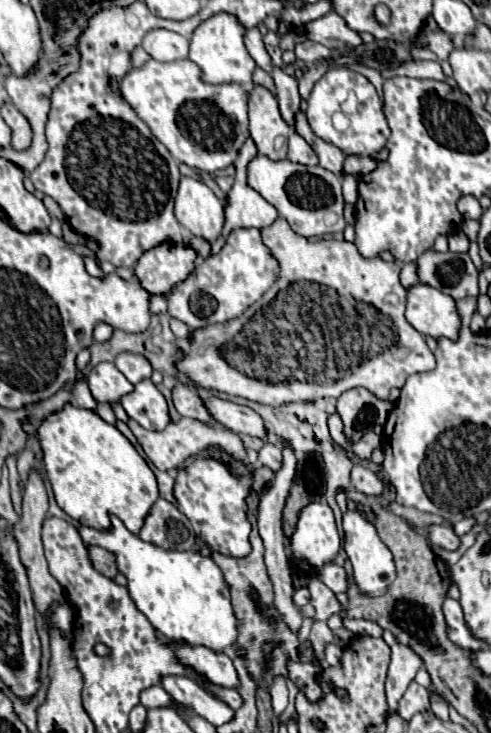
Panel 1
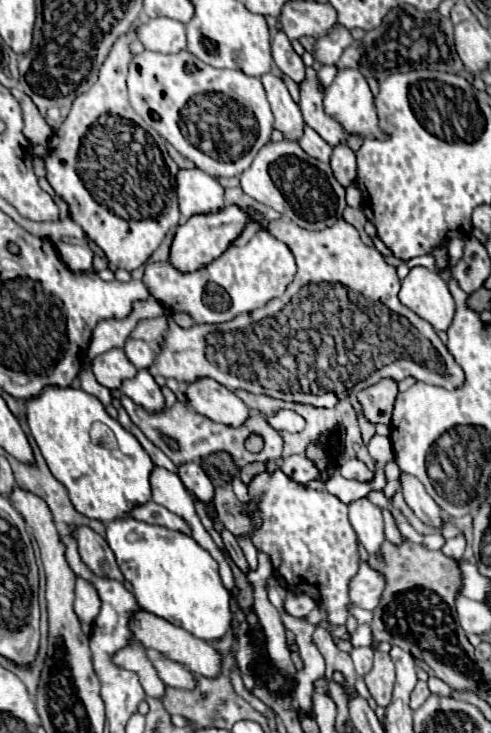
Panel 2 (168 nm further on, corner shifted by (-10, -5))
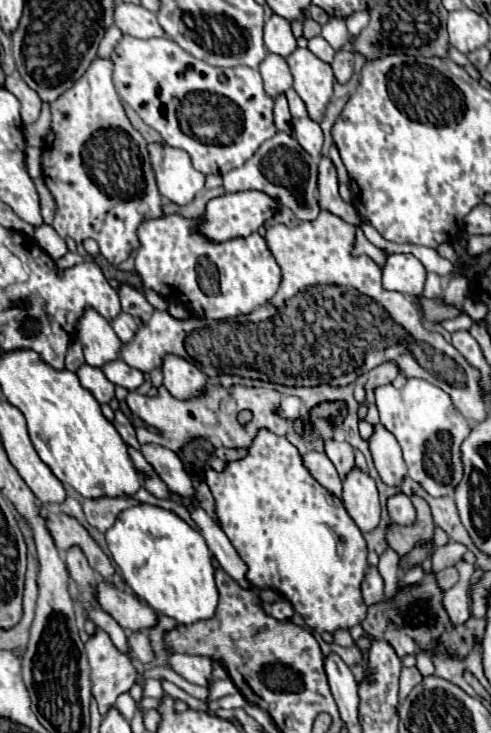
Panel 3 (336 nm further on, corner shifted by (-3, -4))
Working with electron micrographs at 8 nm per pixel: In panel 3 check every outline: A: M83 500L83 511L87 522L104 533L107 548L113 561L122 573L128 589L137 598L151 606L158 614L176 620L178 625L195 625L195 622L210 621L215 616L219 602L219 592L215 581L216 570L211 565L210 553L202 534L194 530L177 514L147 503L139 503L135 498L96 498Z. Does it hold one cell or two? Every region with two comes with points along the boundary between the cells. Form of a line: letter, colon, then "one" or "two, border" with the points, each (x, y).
A: two, border (139, 503), (127, 507), (104, 533)

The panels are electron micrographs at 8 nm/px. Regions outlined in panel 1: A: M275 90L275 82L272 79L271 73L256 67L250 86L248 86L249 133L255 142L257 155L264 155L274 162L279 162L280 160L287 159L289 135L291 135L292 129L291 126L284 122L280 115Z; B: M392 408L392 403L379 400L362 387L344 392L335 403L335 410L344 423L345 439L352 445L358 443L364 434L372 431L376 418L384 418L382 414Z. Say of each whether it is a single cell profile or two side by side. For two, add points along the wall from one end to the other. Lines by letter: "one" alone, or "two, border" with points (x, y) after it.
A: two, border (250, 86), (263, 85), (274, 93)
B: one

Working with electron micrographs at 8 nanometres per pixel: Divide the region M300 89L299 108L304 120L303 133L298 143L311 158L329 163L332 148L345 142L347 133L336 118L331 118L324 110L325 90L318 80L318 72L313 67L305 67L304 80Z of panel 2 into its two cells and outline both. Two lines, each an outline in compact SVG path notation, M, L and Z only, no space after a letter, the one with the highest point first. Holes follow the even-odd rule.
M305 67L304 80L298 84L300 89L299 108L305 125L312 127L332 148L345 142L347 133L336 118L331 118L324 110L325 90L318 80L318 72L313 67Z
M304 124L302 136L297 142L311 158L318 159L323 163L329 163L332 153L331 145L324 141L317 131L314 131L309 125Z

